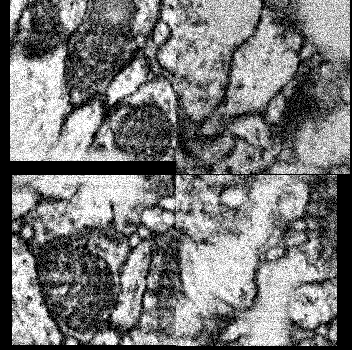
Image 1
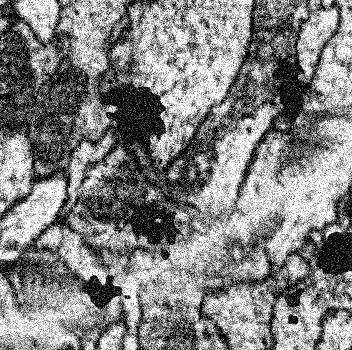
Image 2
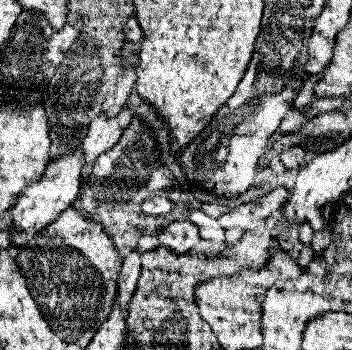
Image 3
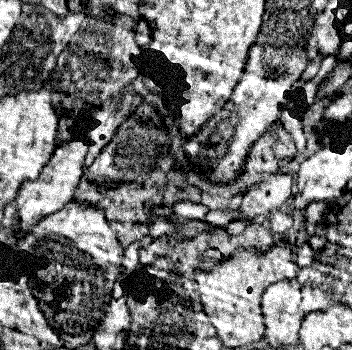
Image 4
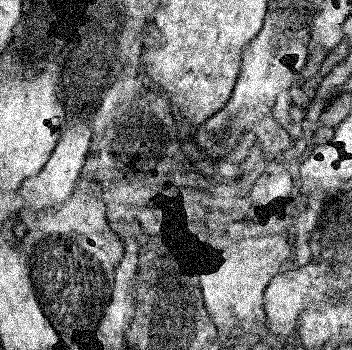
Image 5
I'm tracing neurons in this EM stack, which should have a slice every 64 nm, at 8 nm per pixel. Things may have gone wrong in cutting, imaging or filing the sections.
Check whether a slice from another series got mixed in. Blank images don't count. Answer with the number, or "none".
none

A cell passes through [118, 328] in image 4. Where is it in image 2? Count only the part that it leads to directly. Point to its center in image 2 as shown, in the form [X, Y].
[109, 349]

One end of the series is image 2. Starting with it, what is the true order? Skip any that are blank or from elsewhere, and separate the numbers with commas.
2, 3, 4, 5, 1

